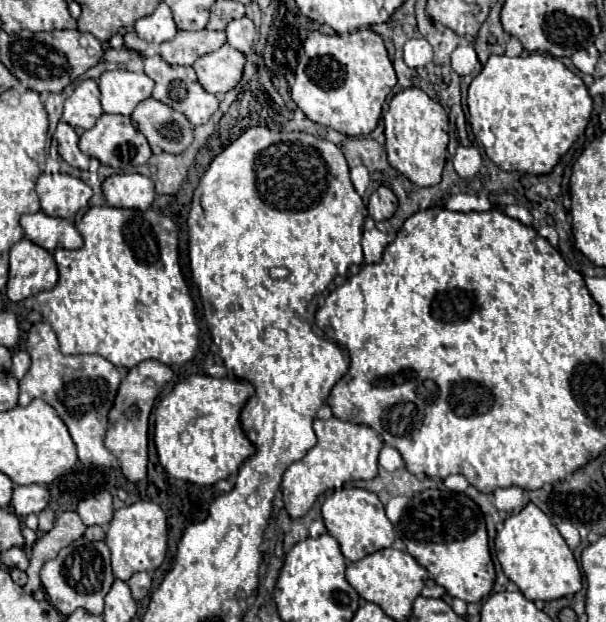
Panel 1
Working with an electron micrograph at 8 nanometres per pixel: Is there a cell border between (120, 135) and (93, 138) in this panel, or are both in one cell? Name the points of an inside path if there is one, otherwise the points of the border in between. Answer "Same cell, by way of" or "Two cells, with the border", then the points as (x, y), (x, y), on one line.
Same cell, by way of (103, 148)

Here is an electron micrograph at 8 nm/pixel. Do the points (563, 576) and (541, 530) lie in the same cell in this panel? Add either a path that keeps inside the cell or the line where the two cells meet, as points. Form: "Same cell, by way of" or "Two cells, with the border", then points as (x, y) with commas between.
Same cell, by way of (551, 560), (545, 544)

